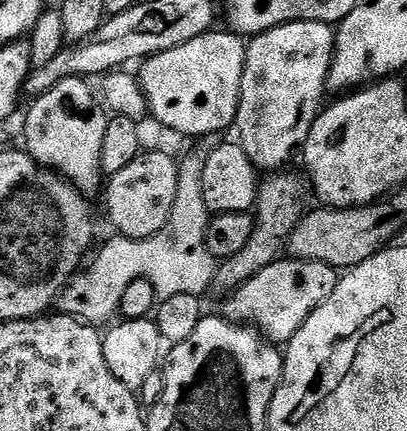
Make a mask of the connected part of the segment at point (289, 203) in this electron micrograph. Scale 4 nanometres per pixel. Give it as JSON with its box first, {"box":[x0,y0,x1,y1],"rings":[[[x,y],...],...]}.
{"box":[213,172,308,292],"rings":[[[274,172],[261,179],[258,187],[256,213],[253,215],[252,236],[248,240],[248,244],[244,244],[244,248],[240,248],[240,252],[236,252],[236,256],[223,258],[217,263],[213,284],[215,291],[233,292],[242,283],[252,280],[252,276],[256,276],[256,272],[264,272],[264,268],[268,268],[283,257],[290,234],[302,223],[308,210],[308,205],[306,206],[308,182],[301,173],[299,173],[300,175],[282,173],[286,172]]]}

